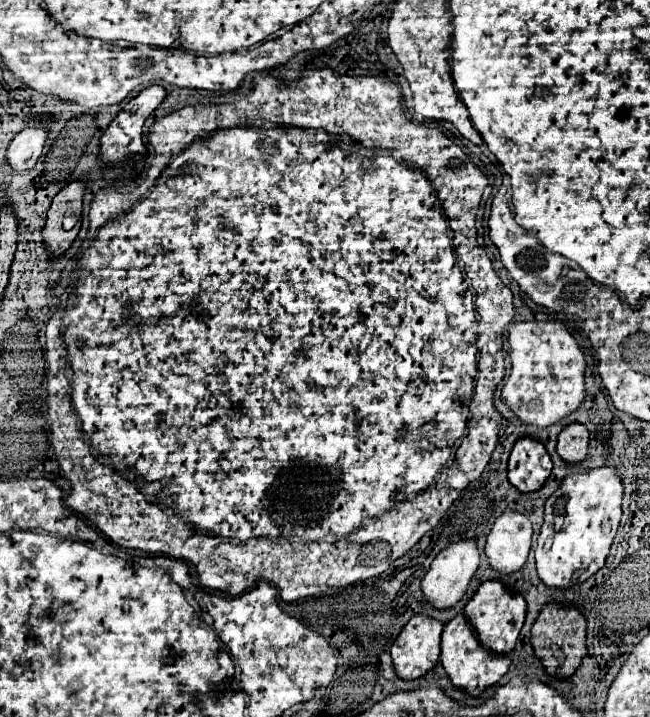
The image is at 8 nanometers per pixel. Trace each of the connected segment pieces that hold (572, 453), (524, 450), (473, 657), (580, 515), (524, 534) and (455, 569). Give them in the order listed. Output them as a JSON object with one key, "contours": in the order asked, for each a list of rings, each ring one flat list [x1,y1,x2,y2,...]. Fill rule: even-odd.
{"contours":[[[570,423,558,435,558,455,568,461,582,461,586,457,590,433,582,423]],[[520,437,514,443,508,461,508,481,516,489,524,493,540,489,548,479,550,469,552,469,552,459,542,441,534,437]],[[458,613,452,621,446,623,446,627,442,631,442,647,440,649,442,649,440,663,444,665,452,683,474,697,478,697,486,687,498,683,510,667,510,655,492,653,490,649,484,649,480,645,478,637,476,637,476,633,474,633,474,629,464,613]],[[602,465,582,473,568,473,544,505,544,523,536,543,538,577,548,587,570,587,594,575,608,557,622,515,620,505,622,477,618,469],[548,539,552,539,550,549,544,547]],[[508,509,492,525,486,541,486,557,490,567,512,573,518,571,528,557,532,541,532,523,526,515]],[[476,539,452,541,450,545,446,545,446,549,442,549,436,555,426,577,422,579,424,597,438,609,448,609,448,607,456,605,462,599,462,595,466,593,466,587,468,587,470,579,474,577,474,573,478,571,478,567,480,567,480,553,478,553]]]}

